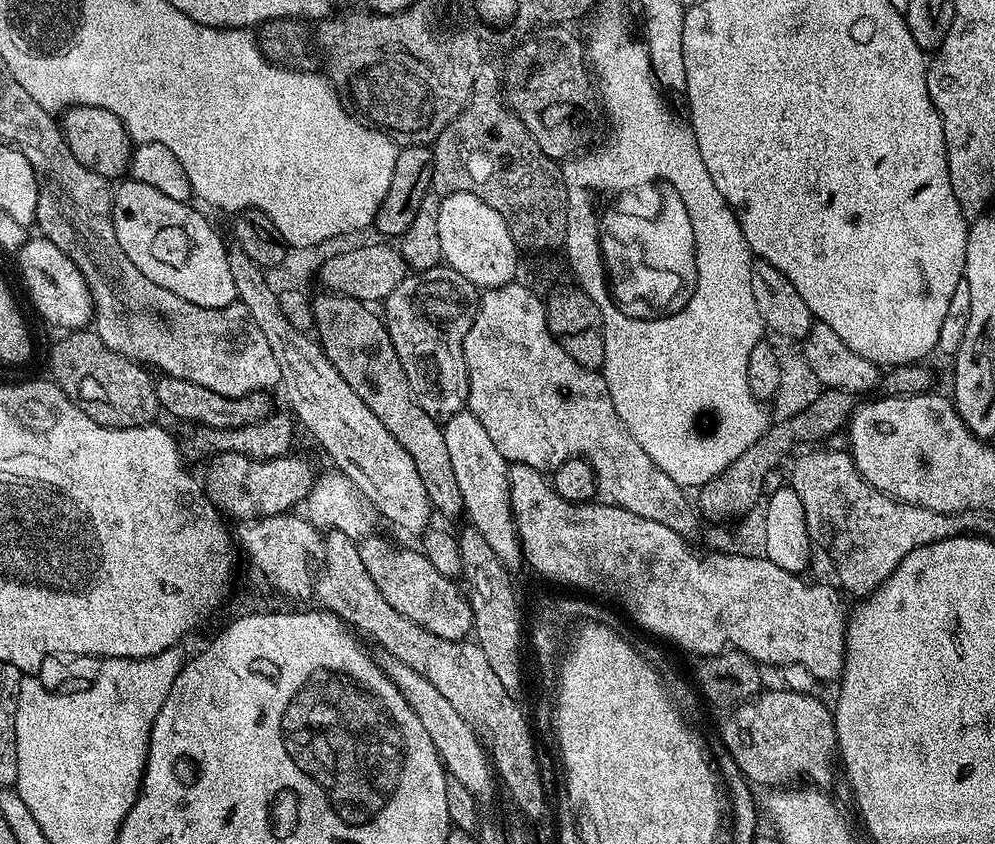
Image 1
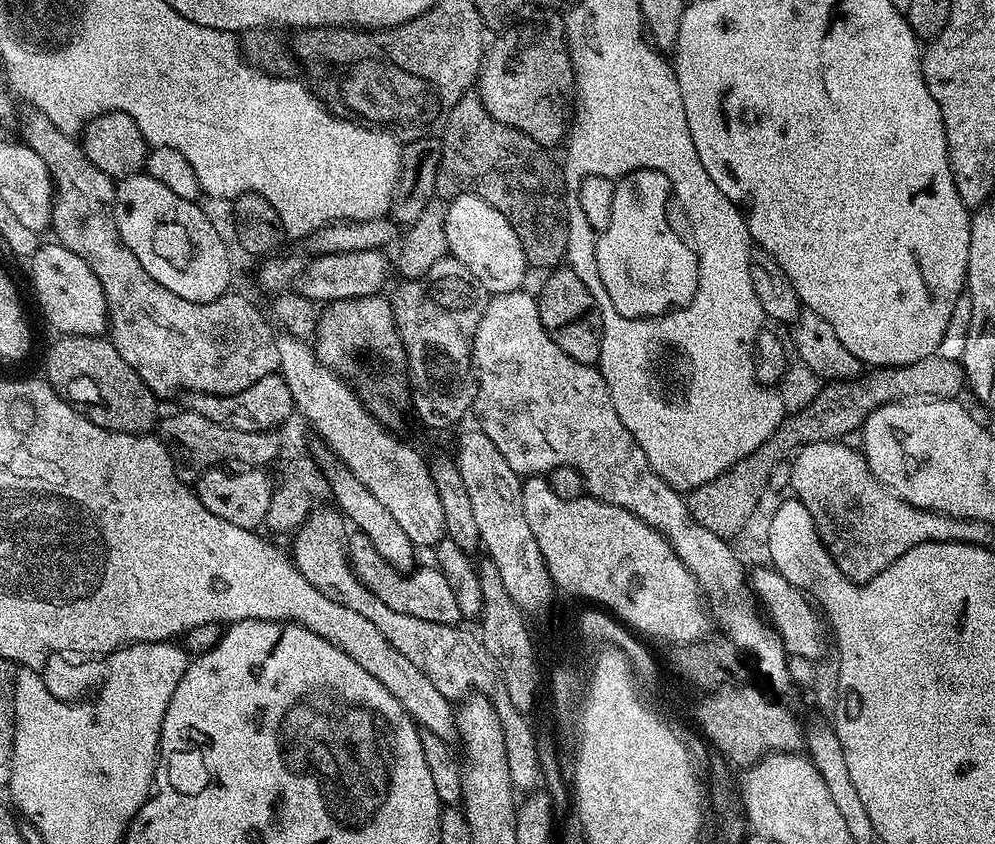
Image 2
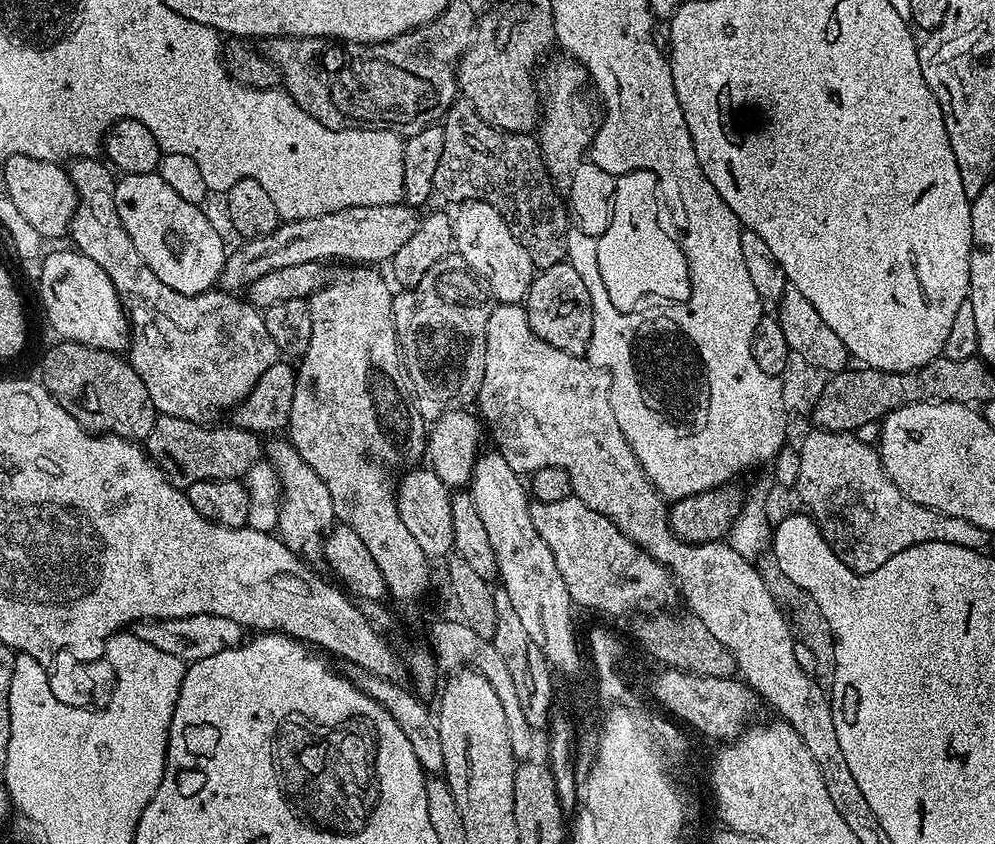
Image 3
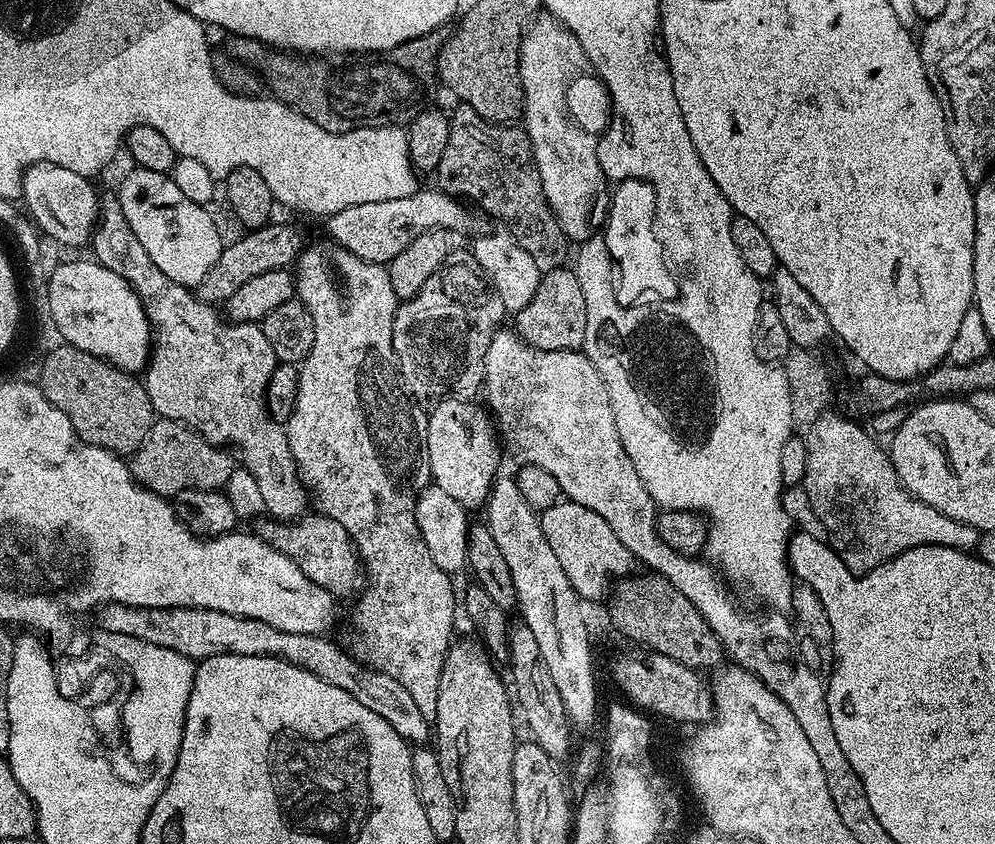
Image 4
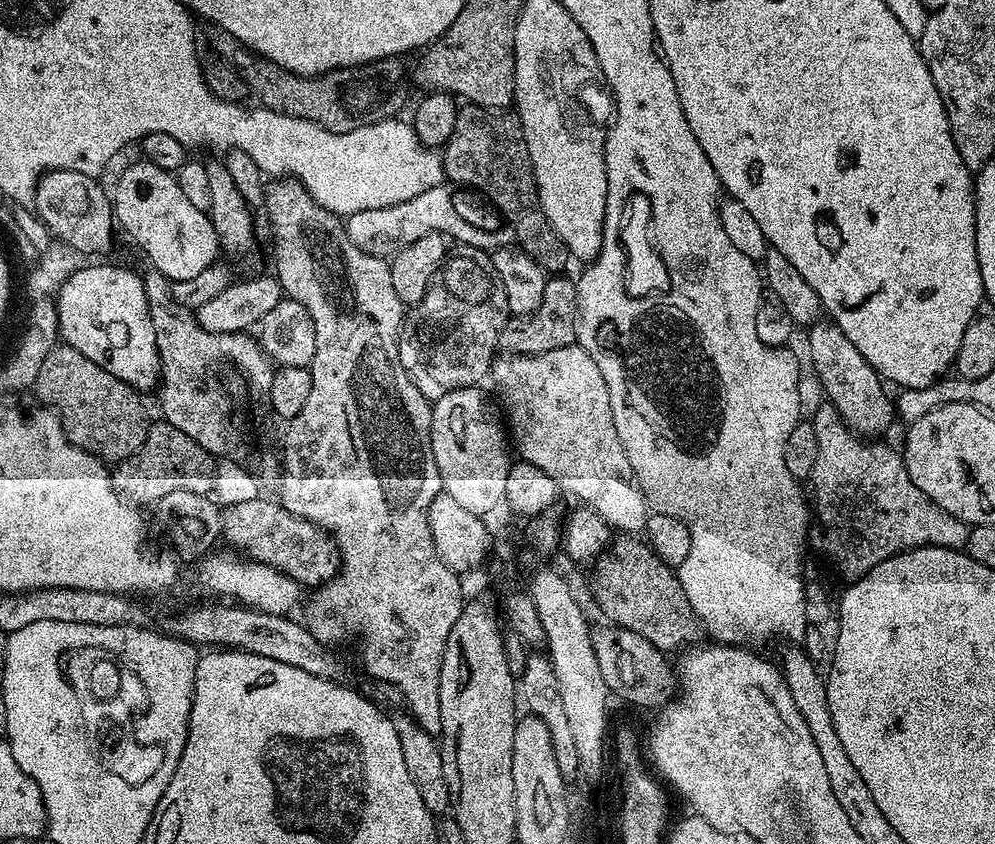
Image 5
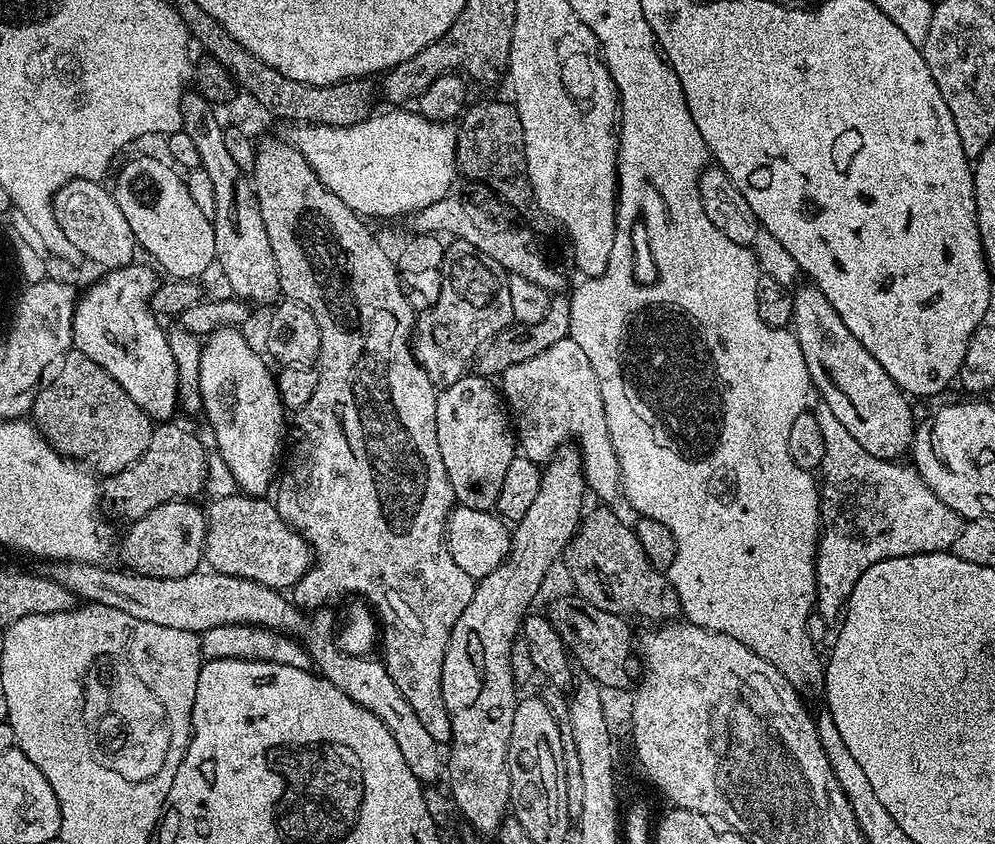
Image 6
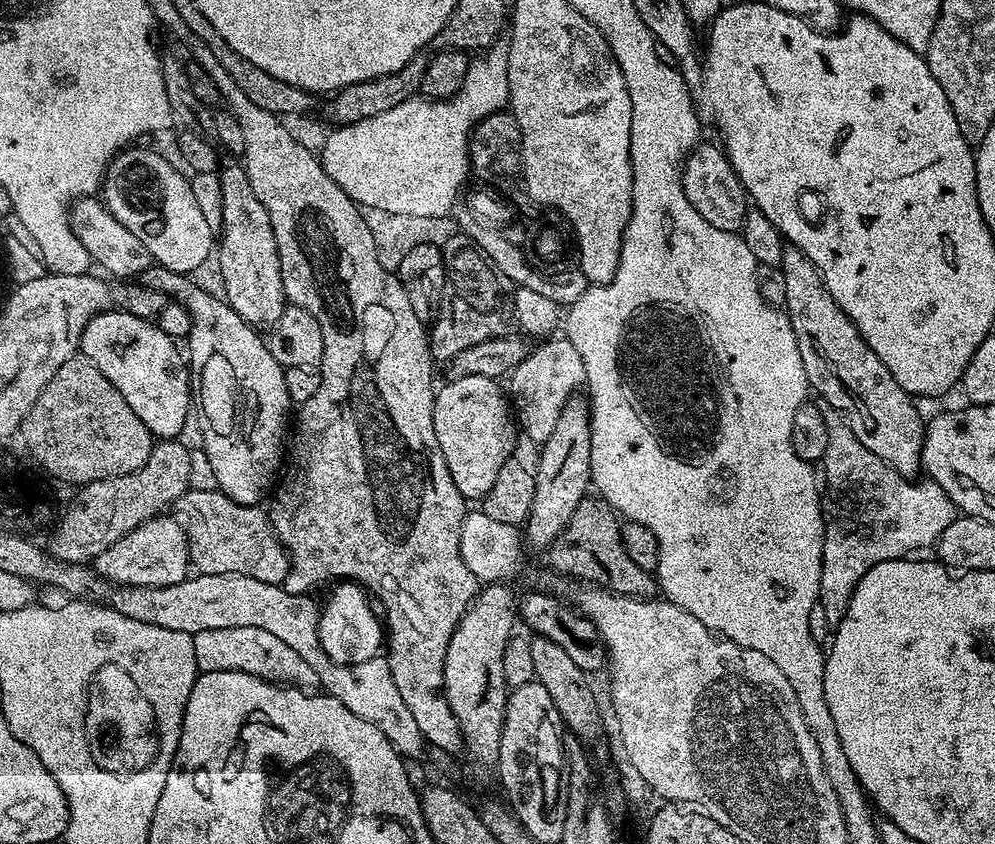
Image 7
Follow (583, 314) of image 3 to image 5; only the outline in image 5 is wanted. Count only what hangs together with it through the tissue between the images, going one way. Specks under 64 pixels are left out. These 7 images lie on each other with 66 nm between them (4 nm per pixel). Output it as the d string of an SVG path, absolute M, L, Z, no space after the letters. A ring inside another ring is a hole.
M556 274L548 279L546 282L546 291L542 293L542 302L538 306L538 310L534 310L534 314L529 316L513 316L509 315L506 326L502 326L500 331L500 339L498 341L498 348L501 353L507 354L508 356L537 356L538 354L546 354L550 350L558 350L559 348L565 348L571 344L577 343L576 339L576 327L578 326L578 290L576 289L576 280L570 278L567 280L567 275Z

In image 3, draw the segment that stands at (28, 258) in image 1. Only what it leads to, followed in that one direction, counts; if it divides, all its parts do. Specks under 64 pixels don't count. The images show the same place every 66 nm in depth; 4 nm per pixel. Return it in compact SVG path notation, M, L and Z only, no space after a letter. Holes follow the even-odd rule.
M69 250L69 252L51 252L49 251L38 265L38 271L40 271L40 304L44 307L44 316L48 319L49 326L60 335L57 337L61 341L69 344L81 344L82 346L90 346L91 348L105 348L107 352L123 353L130 343L130 325L124 311L124 302L121 300L118 290L114 290L114 282L110 282L106 270L102 270L102 266L98 266L98 262L93 262L91 258L84 258L80 252L75 250Z

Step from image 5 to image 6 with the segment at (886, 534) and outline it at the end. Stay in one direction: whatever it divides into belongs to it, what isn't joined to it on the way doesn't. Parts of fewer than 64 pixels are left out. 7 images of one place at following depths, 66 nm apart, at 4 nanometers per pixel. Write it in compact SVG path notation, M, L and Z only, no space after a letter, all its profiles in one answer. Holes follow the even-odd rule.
M820 402L814 411L826 441L826 454L818 469L822 477L818 484L821 530L816 545L814 612L827 622L836 622L858 578L870 566L886 558L949 551L960 533L962 518L930 490L911 463L874 458L850 438L850 430L834 418L830 406Z

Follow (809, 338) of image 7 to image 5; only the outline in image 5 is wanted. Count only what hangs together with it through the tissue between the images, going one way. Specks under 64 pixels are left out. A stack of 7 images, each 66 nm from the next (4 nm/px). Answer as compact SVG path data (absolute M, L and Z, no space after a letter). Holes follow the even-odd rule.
M821 318L807 331L810 338L810 358L812 360L810 368L821 380L823 395L826 397L827 403L835 406L849 429L855 430L861 437L872 438L868 436L882 435L891 424L894 424L894 400L891 395L887 396L884 393L885 381L872 369L870 362L866 362L866 358L862 358L862 354L858 354L854 342L850 342L850 338L846 338L846 334L842 334L840 327L832 323L831 319Z

